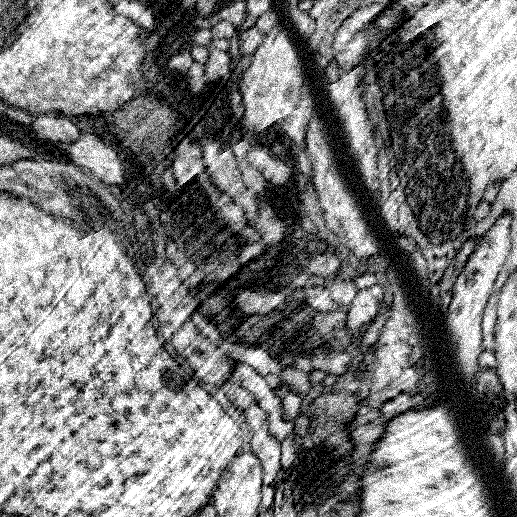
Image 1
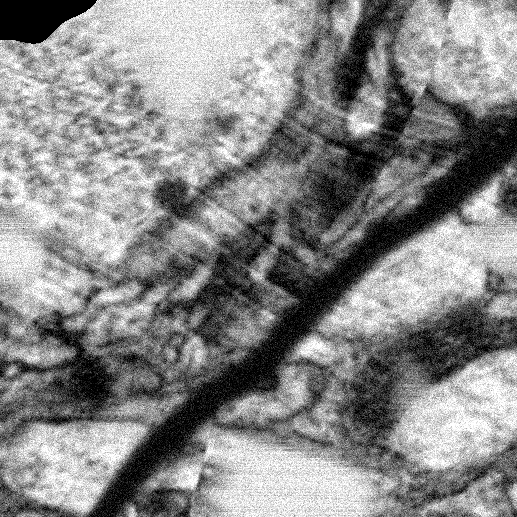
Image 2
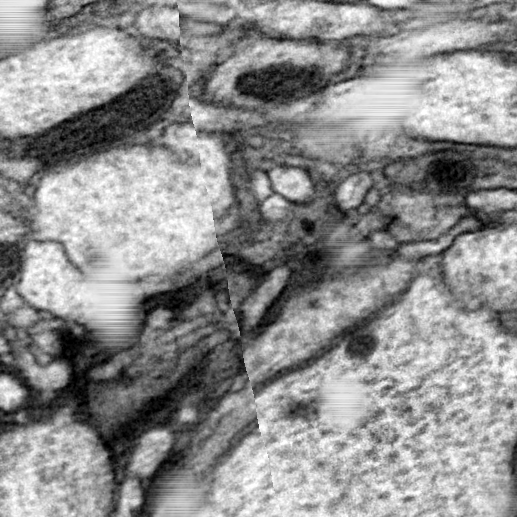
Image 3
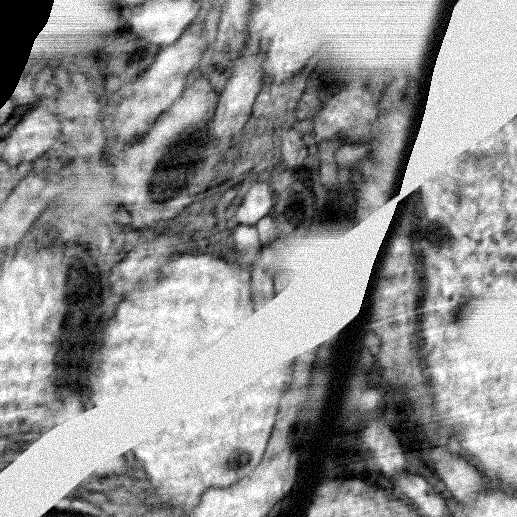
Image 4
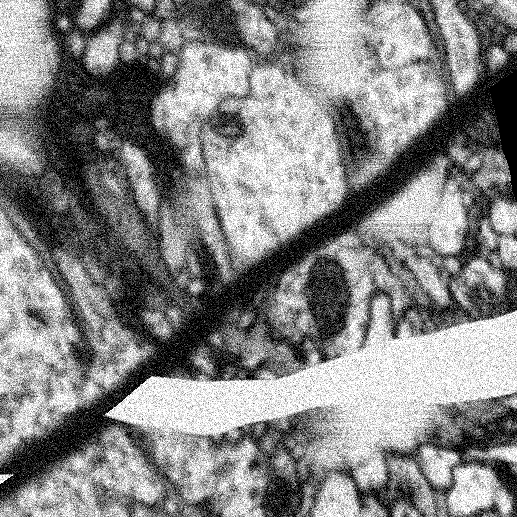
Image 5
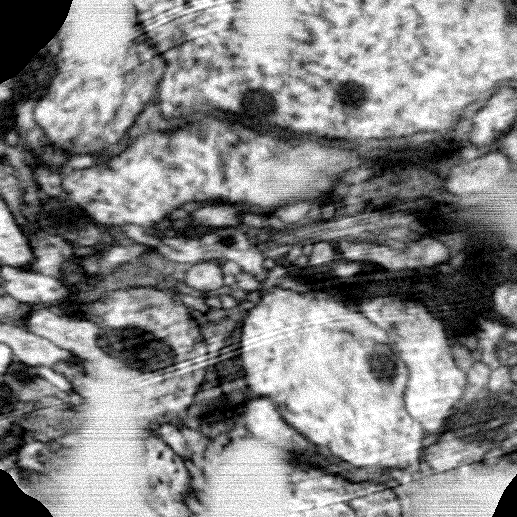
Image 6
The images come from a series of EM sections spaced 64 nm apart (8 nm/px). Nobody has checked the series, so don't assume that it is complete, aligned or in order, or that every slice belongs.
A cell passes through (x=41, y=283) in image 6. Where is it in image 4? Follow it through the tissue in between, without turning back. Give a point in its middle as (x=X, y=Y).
(x=236, y=101)

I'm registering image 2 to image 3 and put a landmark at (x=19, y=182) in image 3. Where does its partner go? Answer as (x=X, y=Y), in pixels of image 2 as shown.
(x=505, y=292)

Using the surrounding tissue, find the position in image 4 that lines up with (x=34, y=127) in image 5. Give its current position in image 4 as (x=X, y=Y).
(x=354, y=462)

